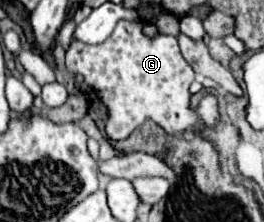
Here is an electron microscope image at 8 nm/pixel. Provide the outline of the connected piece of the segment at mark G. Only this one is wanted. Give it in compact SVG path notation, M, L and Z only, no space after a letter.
M119 21L107 43L87 45L71 43L65 51L65 67L73 75L83 75L103 105L107 107L105 133L111 141L123 141L143 119L153 119L167 133L183 133L185 129L213 127L219 121L217 105L199 105L197 111L189 105L189 85L195 79L193 67L183 59L177 37L157 33L147 37L141 21Z

